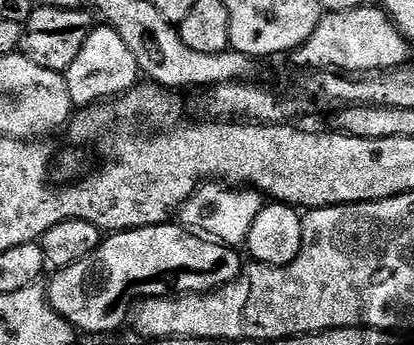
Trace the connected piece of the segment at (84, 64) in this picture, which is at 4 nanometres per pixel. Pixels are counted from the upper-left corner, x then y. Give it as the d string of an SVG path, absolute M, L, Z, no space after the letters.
M95 26L83 42L79 54L75 54L75 62L64 72L67 90L71 94L74 105L88 106L108 102L133 89L138 83L139 71L131 49L119 38L119 34L108 26Z

